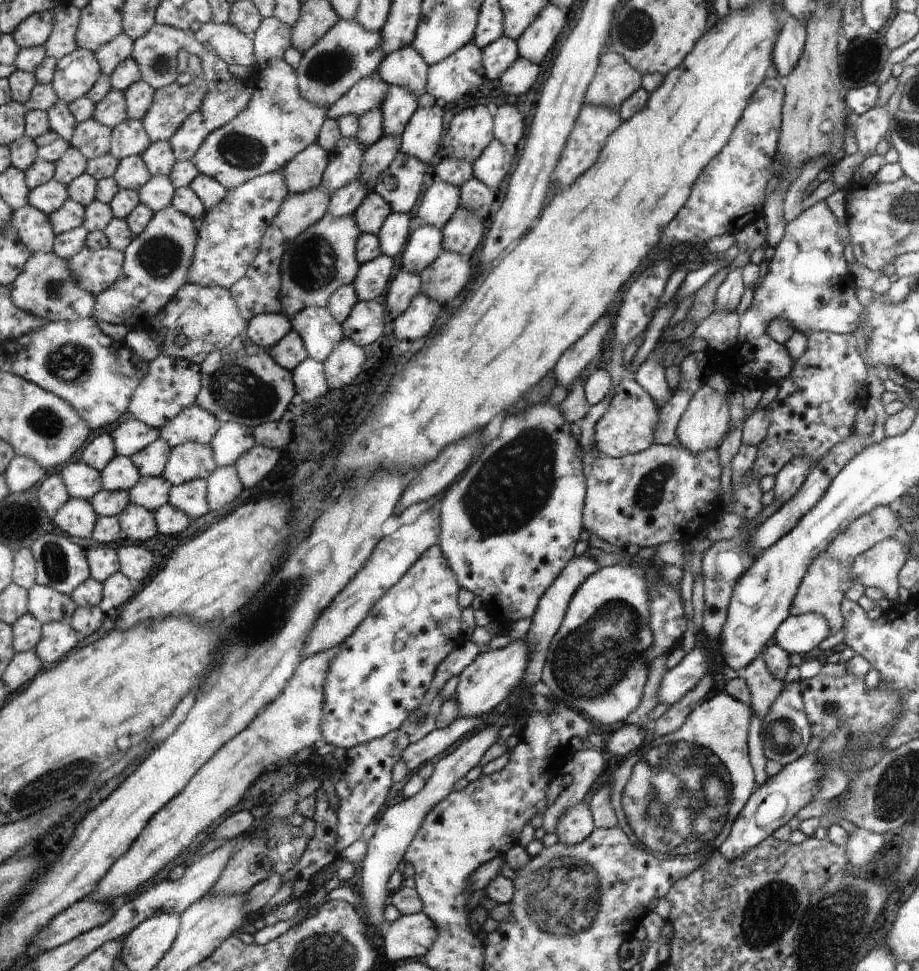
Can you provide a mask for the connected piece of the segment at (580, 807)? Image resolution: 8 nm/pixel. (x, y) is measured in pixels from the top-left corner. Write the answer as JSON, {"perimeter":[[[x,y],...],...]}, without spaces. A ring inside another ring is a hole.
{"perimeter":[[[582,801],[580,804],[568,808],[564,812],[564,816],[560,816],[555,833],[560,844],[576,846],[588,838],[594,830],[590,808]]]}

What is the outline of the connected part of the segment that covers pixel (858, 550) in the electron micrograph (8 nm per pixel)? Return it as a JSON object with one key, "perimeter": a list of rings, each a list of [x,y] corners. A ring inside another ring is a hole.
{"perimeter":[[[886,505],[878,507],[868,515],[862,515],[858,520],[854,520],[820,556],[813,560],[813,564],[806,572],[805,578],[802,579],[801,588],[793,600],[792,614],[822,614],[833,626],[830,637],[840,632],[845,625],[845,616],[841,610],[842,603],[845,600],[850,600],[850,588],[854,588],[854,585],[858,584],[857,577],[853,574],[854,562],[870,548],[884,543],[885,540],[893,539],[896,530],[900,527],[896,512]]]}

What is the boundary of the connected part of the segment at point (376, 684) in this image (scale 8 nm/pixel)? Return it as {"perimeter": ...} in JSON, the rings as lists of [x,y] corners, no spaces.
{"perimeter":[[[430,548],[410,572],[406,580],[384,592],[382,604],[370,612],[370,620],[362,624],[342,644],[340,652],[332,663],[328,679],[325,681],[325,709],[323,717],[322,744],[335,745],[336,748],[350,750],[358,744],[370,743],[370,740],[381,739],[401,726],[419,707],[424,694],[430,688],[436,668],[444,658],[462,644],[460,640],[460,606],[458,592],[460,582],[450,569],[445,554],[440,548]]]}

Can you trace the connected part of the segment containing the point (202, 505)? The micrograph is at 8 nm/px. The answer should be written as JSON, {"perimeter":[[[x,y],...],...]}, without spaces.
{"perimeter":[[[198,479],[184,485],[174,485],[170,496],[171,504],[188,513],[194,520],[206,516],[211,511],[209,480]]]}

